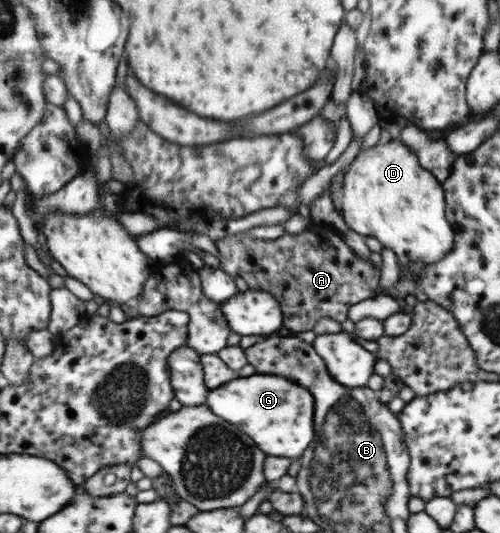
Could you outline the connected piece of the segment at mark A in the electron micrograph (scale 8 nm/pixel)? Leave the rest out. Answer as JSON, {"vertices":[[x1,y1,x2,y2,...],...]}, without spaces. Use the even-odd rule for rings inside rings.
{"vertices":[[246,232,232,234,216,241,222,270,231,277,242,277,248,283,249,290,261,290,274,294,281,302,286,319,283,325,291,331,311,331,321,317,331,317,335,321,343,322,348,319,350,307,363,299,374,298,379,289,379,267,371,261,363,261,361,257,353,255,349,249,347,253,339,253,335,247,325,243,321,237,312,232,300,234,285,234,281,239,251,239]]}

